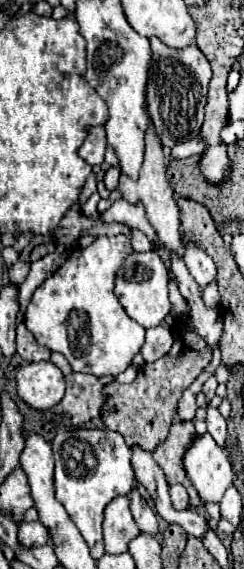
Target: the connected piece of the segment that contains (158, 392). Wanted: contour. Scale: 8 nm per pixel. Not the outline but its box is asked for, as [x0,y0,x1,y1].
[102,319,212,453]

